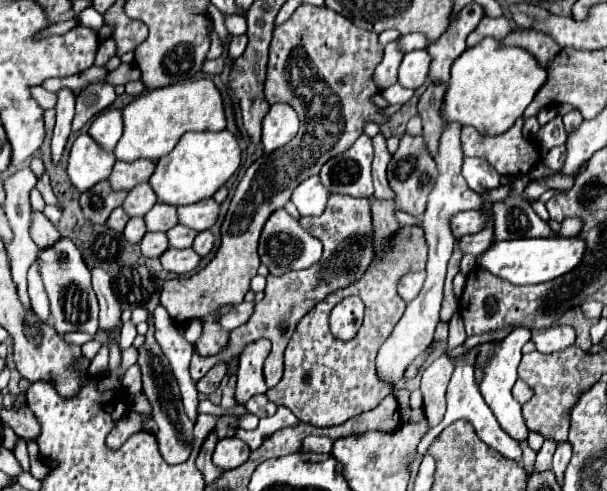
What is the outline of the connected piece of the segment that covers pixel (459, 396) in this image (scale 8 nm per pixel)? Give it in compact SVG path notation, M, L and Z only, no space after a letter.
M457 346L457 348L453 348L453 350L447 352L447 356L455 360L455 370L453 370L453 376L451 376L451 382L449 382L449 388L447 388L447 412L445 412L445 418L443 418L443 424L431 428L421 439L421 442L419 442L417 446L418 454L424 456L429 445L439 436L443 428L447 428L449 424L453 424L453 422L459 420L459 418L465 418L465 420L469 420L469 422L475 426L477 436L479 436L487 446L495 448L495 450L501 452L505 458L511 458L511 460L515 460L515 462L519 464L521 458L523 458L521 446L519 446L511 436L507 436L505 430L501 430L497 418L491 414L491 408L489 408L489 406L485 404L485 400L481 398L479 386L475 386L475 380L473 380L473 370L475 370L475 368L473 368L473 366L467 362L467 358L465 358L467 352L469 352L469 348L465 348L465 346Z

